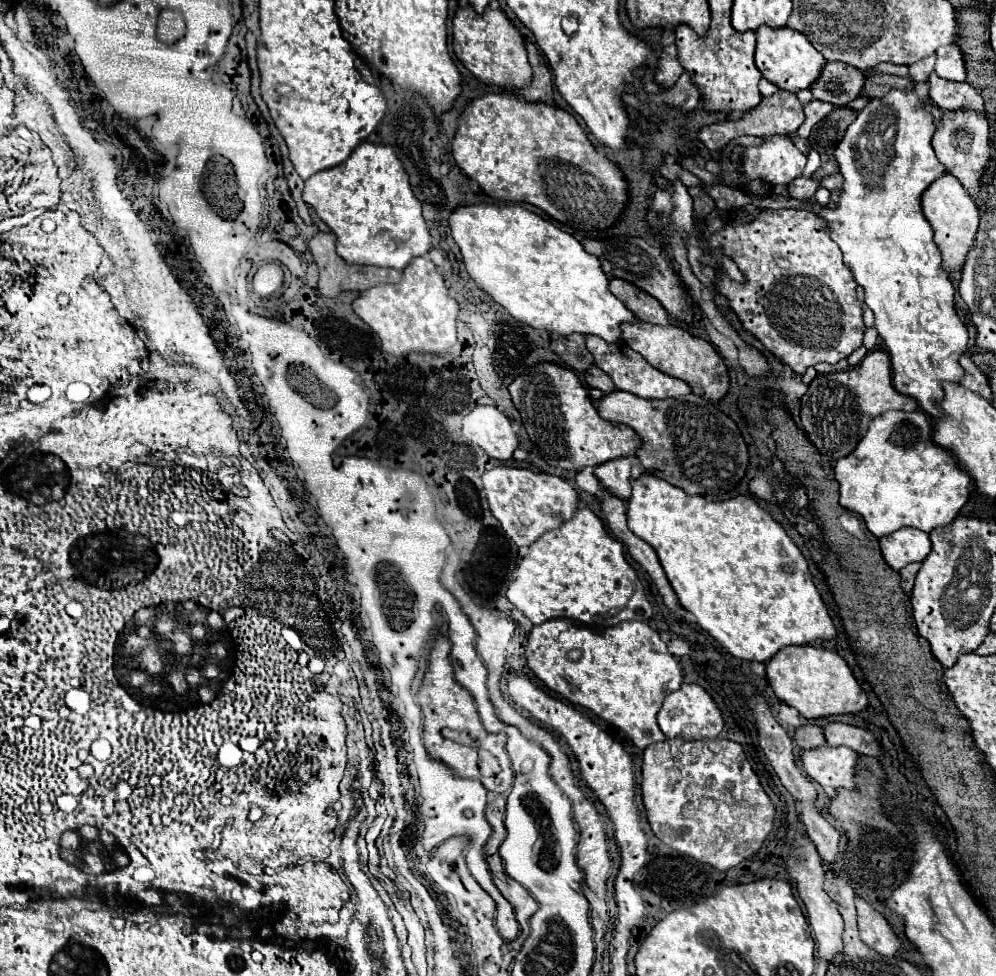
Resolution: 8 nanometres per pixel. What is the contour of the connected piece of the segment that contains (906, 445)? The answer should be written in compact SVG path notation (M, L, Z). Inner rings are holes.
M885 412L871 420L867 434L861 438L851 456L837 460L835 480L839 482L839 504L865 520L867 530L881 538L899 528L919 528L931 532L933 528L953 522L957 512L969 500L969 474L959 466L955 456L933 444L931 424L925 412Z

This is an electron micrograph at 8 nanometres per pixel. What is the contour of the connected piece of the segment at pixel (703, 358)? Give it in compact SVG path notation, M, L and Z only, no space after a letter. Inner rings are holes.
M645 322L625 324L623 326L623 340L629 348L639 352L649 364L673 378L679 378L687 382L693 390L693 394L709 398L709 400L723 400L723 396L729 392L729 372L725 360L717 354L717 350L701 340L691 336L687 330L679 326L651 326Z

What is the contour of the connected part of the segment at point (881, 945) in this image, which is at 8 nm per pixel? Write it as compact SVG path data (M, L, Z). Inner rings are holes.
M857 898L855 904L857 904L857 922L859 922L861 940L879 954L895 956L901 948L901 942L897 934L893 932L891 924L887 922L887 918L879 914L863 898Z

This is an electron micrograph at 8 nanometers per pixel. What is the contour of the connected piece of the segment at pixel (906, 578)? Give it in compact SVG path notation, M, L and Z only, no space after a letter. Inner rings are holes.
M909 564L909 566L905 566L905 568L899 572L899 574L901 574L901 588L903 588L905 594L911 592L911 588L913 588L913 580L915 580L919 568L921 568L921 564Z

